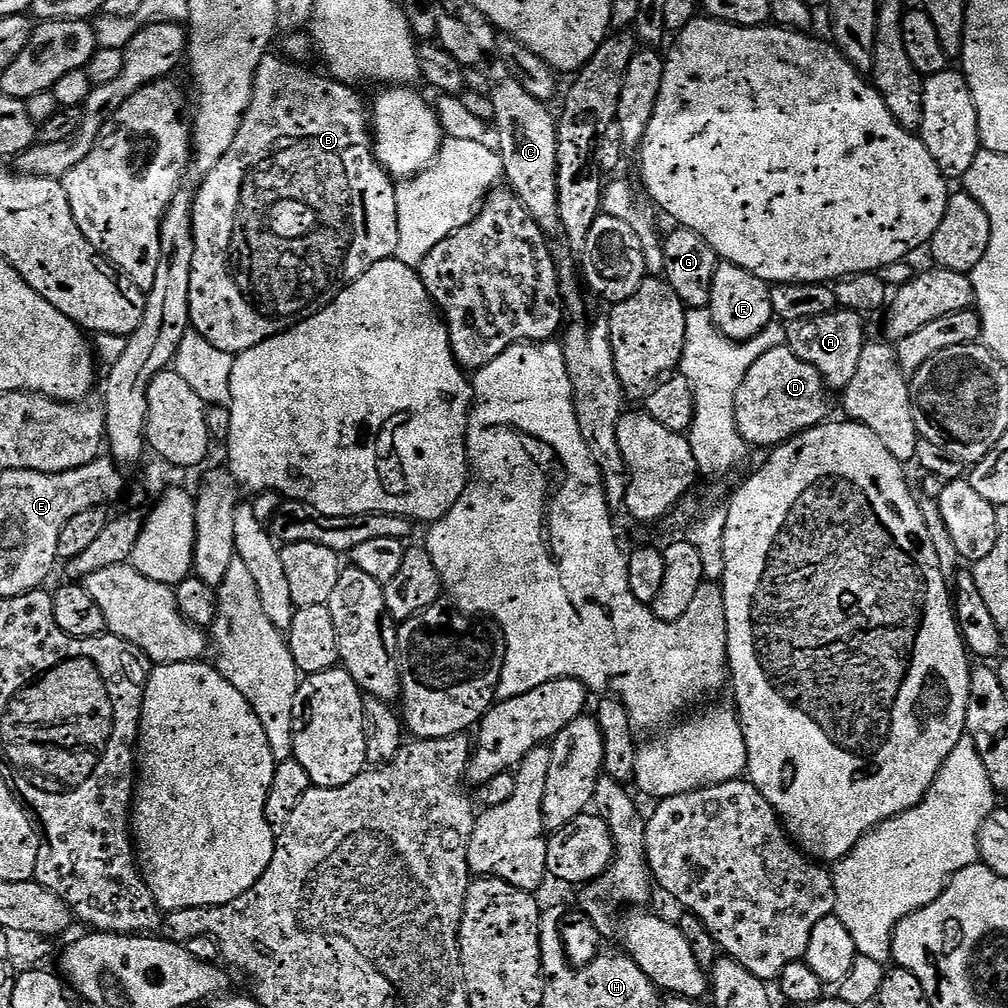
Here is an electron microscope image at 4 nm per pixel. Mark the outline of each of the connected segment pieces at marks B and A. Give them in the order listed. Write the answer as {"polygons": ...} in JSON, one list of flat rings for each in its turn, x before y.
{"polygons":[[[269,54,262,58,258,70,254,74,254,86,250,106,242,118,242,126,238,126,238,134,234,134,234,142,226,154,222,154,222,162,214,166,214,170,202,177,199,188,192,201,192,229,194,230,194,266,190,266,190,324,206,342,218,346,218,350,226,350,239,354,282,334,287,328,300,324,306,318,318,314,346,286,350,286,370,266,383,260,395,257,398,250,398,206,396,205,396,184,388,171,376,161,374,137,370,127,370,112,364,108,364,100,351,87,351,83,333,78,331,75,319,76,316,72,304,68,303,63,293,62,283,55]],[[847,310,806,318,789,331,787,347,791,348,794,354,798,354,802,362,810,362,810,366,814,366,814,370,822,374,829,389,846,389,850,386,850,378,854,378,858,370,858,358,862,358,862,350,866,343,864,320,865,317,861,313]]]}

